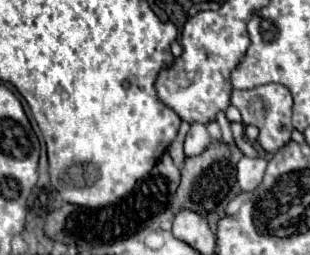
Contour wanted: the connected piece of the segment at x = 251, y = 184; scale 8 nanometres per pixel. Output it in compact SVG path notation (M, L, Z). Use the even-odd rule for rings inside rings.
M242 157L238 163L238 185L240 185L240 189L246 193L256 189L256 185L260 185L260 181L264 177L264 169L266 169L264 159Z

